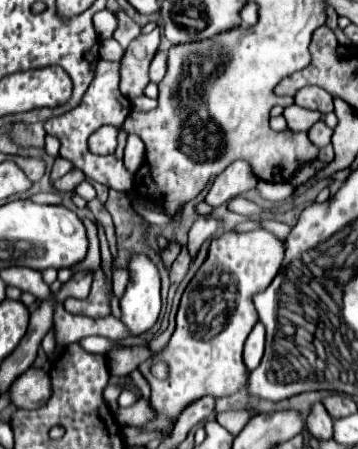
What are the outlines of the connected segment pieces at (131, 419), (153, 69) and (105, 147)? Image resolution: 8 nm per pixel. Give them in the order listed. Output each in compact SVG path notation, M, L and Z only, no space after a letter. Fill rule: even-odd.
M139 399L133 407L117 411L117 419L125 425L143 425L145 421L149 421L149 417L153 417L153 411L147 399Z
M157 51L157 55L153 57L151 61L151 67L149 67L149 81L151 83L159 83L165 75L165 63L167 61L167 53L165 51Z
M111 125L99 127L91 137L89 137L89 149L97 155L108 155L114 152L117 143L119 130Z

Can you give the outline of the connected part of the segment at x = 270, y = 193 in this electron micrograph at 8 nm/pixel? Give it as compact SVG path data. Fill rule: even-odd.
M259 181L255 189L267 201L285 201L295 191L295 187L291 183L267 183L267 181Z

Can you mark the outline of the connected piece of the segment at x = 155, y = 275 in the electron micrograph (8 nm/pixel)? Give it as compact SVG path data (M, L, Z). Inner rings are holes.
M131 253L129 283L121 297L121 321L131 335L149 331L161 313L161 275L147 253Z

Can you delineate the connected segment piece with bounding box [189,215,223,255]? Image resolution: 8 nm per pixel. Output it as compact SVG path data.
M209 215L199 217L189 231L189 251L191 251L191 255L195 255L201 247L201 243L211 239L221 225L223 225L221 219L215 219L215 217L209 217Z

